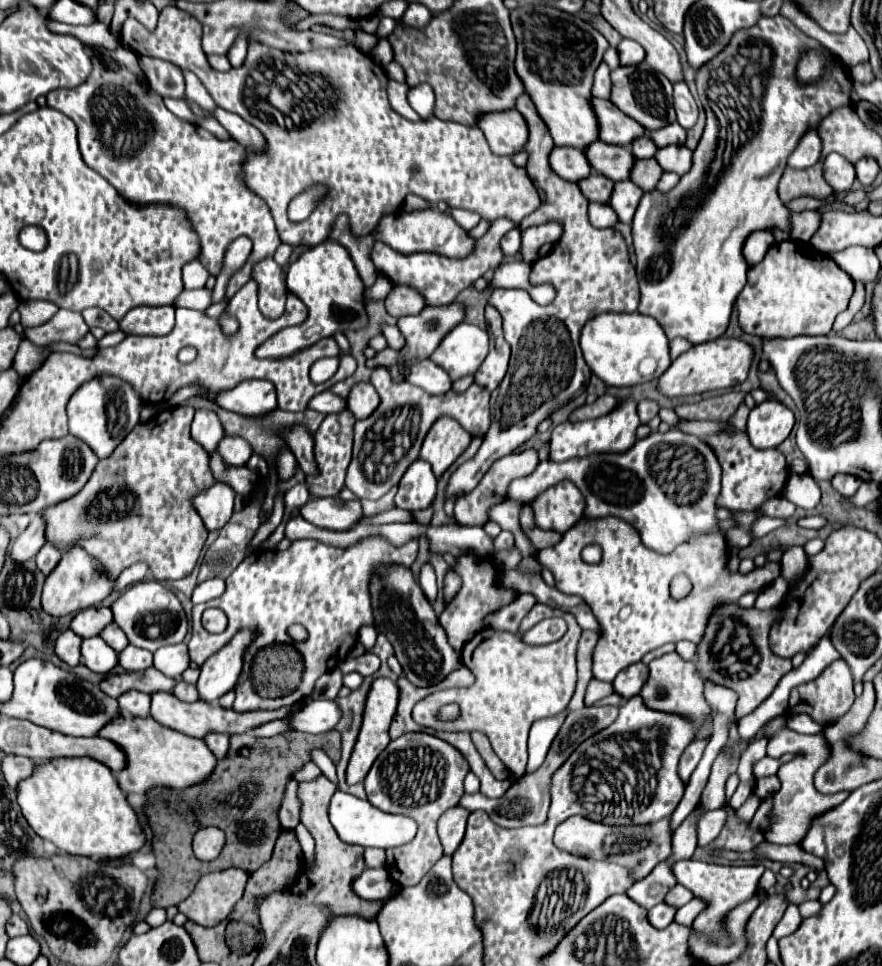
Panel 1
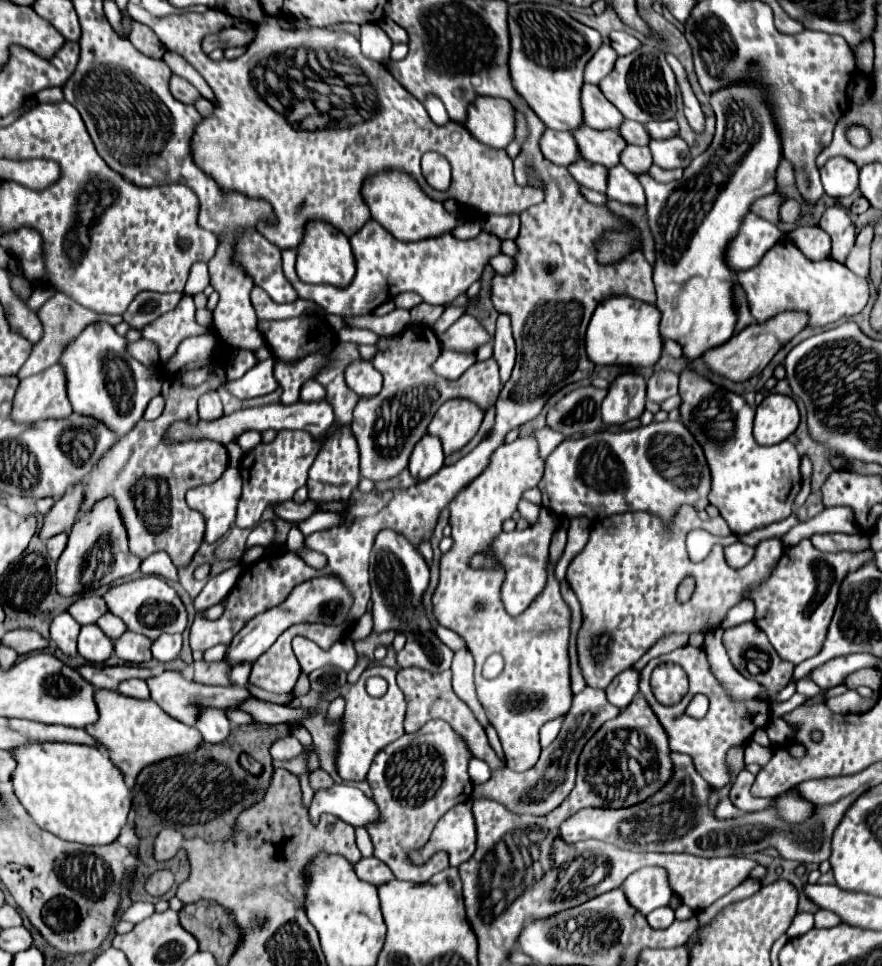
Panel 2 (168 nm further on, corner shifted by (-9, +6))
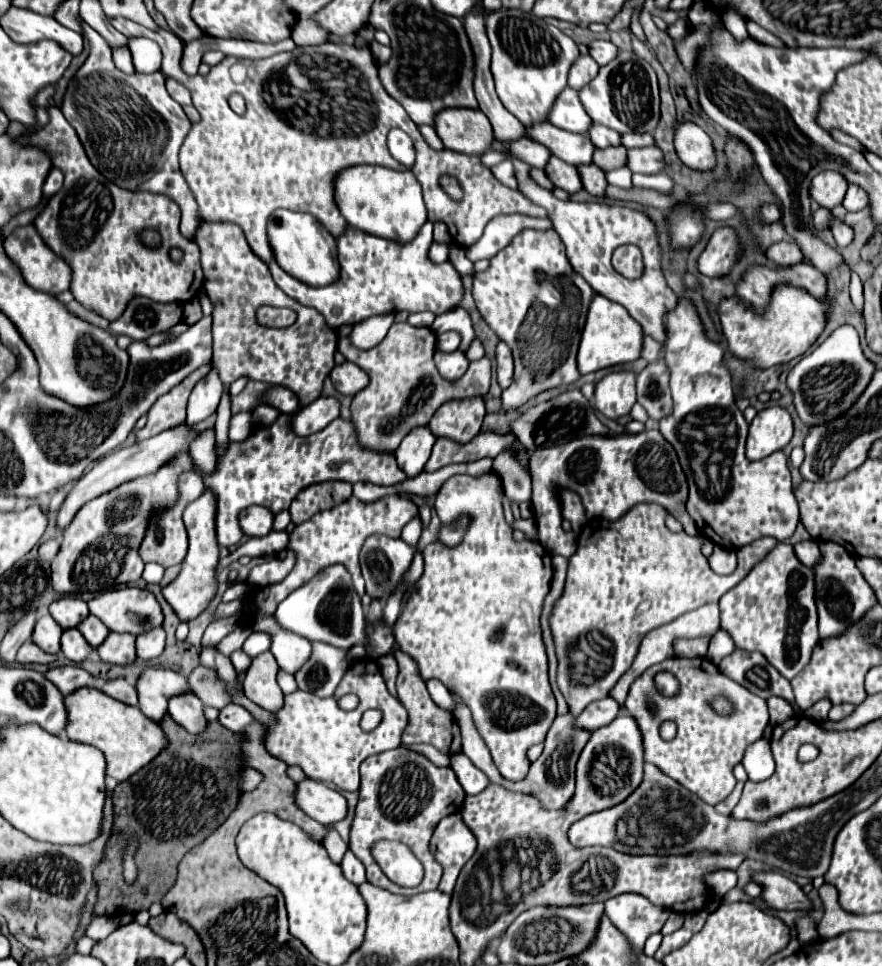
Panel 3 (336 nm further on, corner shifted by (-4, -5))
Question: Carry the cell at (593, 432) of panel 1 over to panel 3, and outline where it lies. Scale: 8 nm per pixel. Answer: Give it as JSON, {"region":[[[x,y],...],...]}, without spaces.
{"region":[[[614,371],[602,377],[594,391],[594,405],[610,419],[628,415],[636,403],[636,375],[632,371]]]}

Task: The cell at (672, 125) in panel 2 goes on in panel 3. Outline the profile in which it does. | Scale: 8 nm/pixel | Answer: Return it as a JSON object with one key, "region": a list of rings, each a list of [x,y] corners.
{"region":[[[624,133],[622,135],[622,145],[626,149],[632,149],[632,147],[648,147],[648,145],[654,145],[654,139],[648,133]]]}

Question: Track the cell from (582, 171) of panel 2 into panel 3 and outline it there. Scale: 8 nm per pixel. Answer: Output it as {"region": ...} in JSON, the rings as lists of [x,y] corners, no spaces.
{"region":[[[550,157],[546,167],[544,167],[546,175],[550,177],[550,181],[554,183],[554,187],[564,189],[566,193],[578,193],[582,189],[582,183],[578,179],[578,171],[574,165],[568,165],[566,161],[558,159],[558,157]]]}

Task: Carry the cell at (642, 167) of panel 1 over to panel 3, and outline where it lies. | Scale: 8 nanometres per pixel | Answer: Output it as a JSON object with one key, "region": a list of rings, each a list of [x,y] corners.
{"region":[[[618,145],[618,147],[606,147],[606,149],[596,149],[594,151],[594,159],[592,163],[598,165],[602,171],[610,171],[610,169],[618,169],[626,163],[626,147]]]}

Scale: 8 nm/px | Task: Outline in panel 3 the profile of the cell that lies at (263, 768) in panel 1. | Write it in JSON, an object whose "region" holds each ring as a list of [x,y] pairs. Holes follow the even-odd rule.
{"region":[[[170,715],[160,721],[160,727],[166,733],[168,747],[112,791],[112,837],[104,847],[106,857],[94,867],[94,881],[98,885],[96,915],[138,913],[154,901],[160,901],[174,885],[176,869],[184,853],[202,843],[238,805],[240,791],[236,787],[236,773],[242,769],[238,759],[240,735],[226,731],[218,721],[208,721],[200,735],[192,735]],[[132,835],[140,837],[140,849],[134,857],[138,877],[128,885],[122,877],[122,853]]]}

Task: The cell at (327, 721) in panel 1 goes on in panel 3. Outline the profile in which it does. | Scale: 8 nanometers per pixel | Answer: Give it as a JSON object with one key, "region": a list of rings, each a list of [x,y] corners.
{"region":[[[230,703],[224,709],[220,709],[218,721],[222,727],[238,733],[238,731],[242,731],[242,727],[246,727],[246,723],[252,723],[252,715],[244,707]]]}

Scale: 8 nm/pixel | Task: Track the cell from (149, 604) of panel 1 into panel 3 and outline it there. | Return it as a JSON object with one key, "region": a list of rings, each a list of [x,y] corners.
{"region":[[[126,587],[102,593],[88,601],[88,609],[110,631],[140,635],[150,627],[162,625],[162,609],[146,589]]]}

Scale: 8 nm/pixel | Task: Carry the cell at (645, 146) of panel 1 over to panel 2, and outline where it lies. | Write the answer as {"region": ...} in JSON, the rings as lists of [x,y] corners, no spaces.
{"region":[[[625,120],[623,122],[623,128],[619,128],[619,132],[623,134],[623,138],[627,140],[627,144],[637,144],[637,146],[649,146],[649,132],[643,124],[639,122],[631,122],[631,120]]]}

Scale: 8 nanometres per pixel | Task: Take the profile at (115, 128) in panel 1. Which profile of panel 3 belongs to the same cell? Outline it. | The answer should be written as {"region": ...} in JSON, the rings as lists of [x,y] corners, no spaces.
{"region":[[[86,23],[82,27],[84,37],[90,41],[90,55],[66,89],[62,103],[66,121],[78,133],[90,163],[106,179],[128,191],[150,191],[170,197],[182,211],[182,235],[192,239],[200,221],[198,205],[178,167],[178,151],[190,131],[186,113],[168,95],[160,71],[150,75],[122,75],[112,61],[106,41]]]}

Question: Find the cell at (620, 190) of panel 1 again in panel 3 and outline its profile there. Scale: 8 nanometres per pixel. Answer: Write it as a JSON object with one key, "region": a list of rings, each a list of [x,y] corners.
{"region":[[[580,165],[578,167],[578,175],[582,181],[584,191],[588,191],[590,195],[602,199],[604,197],[604,189],[606,189],[606,179],[604,179],[604,171],[594,167],[594,165]]]}

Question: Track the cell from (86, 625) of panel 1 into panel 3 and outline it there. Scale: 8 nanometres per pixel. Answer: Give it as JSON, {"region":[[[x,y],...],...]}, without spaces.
{"region":[[[60,597],[50,605],[50,615],[54,617],[54,621],[62,629],[72,629],[82,619],[86,619],[90,613],[88,613],[88,605],[82,599],[78,599],[78,597]]]}

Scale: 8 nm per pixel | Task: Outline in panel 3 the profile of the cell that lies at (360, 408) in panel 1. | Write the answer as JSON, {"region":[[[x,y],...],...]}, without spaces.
{"region":[[[350,361],[334,365],[334,369],[330,371],[330,379],[334,389],[342,395],[356,395],[370,381],[368,375],[356,363]]]}

